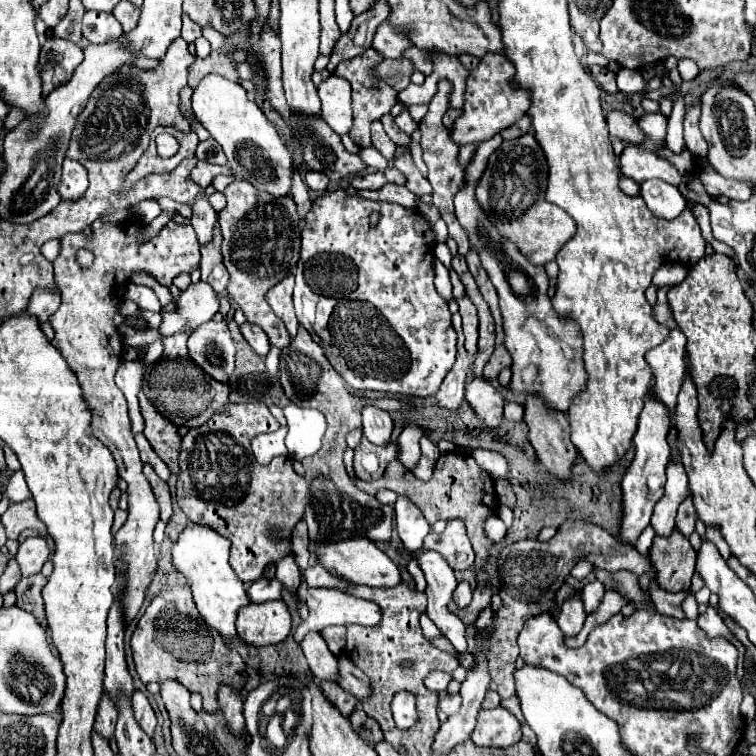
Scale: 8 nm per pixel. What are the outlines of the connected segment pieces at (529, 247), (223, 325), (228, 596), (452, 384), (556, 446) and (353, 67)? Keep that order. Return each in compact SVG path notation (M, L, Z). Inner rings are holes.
M533 133L503 141L501 147L489 157L489 165L477 185L477 201L483 209L495 211L493 223L499 233L521 249L521 253L535 265L553 261L557 251L575 233L573 219L559 207L545 201L547 189L547 159Z
M207 321L189 335L191 359L213 379L225 383L235 371L235 343L227 321Z
M191 525L179 535L179 541L173 545L173 565L187 577L187 583L191 583L195 605L205 617L207 625L215 627L225 641L241 641L235 629L235 619L237 611L251 601L247 599L245 583L237 579L229 565L229 549L231 543L213 529Z
M459 313L453 315L453 329L459 335L455 365L451 367L451 371L443 379L439 391L433 395L439 409L445 409L445 411L457 411L461 407L463 397L465 397L465 383L467 383L469 369L471 369L474 361L474 356L467 353L464 347L465 337L462 332L462 319Z
M529 395L525 401L525 423L529 427L529 443L533 445L537 459L545 465L545 469L559 481L571 481L571 467L575 465L577 459L577 449L569 439L569 423L567 417L561 415L559 411L549 411L545 403L539 397Z
M369 47L363 55L357 55L355 59L339 63L339 67L335 69L335 75L345 77L351 83L351 87L353 87L353 117L355 117L355 121L353 121L353 129L351 129L349 137L359 147L371 147L371 131L369 131L371 123L381 119L385 113L389 113L391 107L399 101L397 99L397 91L389 83L385 83L385 81L375 77L375 67L381 61L383 61L383 55L379 51L375 51L373 47Z

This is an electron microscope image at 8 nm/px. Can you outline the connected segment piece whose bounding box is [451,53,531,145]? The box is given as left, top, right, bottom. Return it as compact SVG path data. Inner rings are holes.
M491 53L481 57L479 65L467 77L463 113L455 121L451 131L451 139L457 145L487 141L495 133L517 123L527 113L527 107L531 105L531 95L527 95L527 91L511 91L513 77L515 77L515 67L511 67L511 61L507 61L505 55Z

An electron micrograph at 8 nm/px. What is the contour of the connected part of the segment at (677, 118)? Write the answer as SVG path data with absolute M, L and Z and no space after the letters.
M679 97L673 103L673 111L669 115L669 125L667 125L667 147L671 151L683 151L685 141L683 141L683 115L685 115L685 97Z

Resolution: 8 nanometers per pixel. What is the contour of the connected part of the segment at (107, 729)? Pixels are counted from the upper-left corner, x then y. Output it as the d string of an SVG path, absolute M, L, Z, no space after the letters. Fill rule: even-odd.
M103 695L101 703L99 703L99 709L97 709L97 719L95 719L95 731L105 737L105 739L111 739L113 733L115 733L115 719L117 719L117 709L113 705L113 701Z

